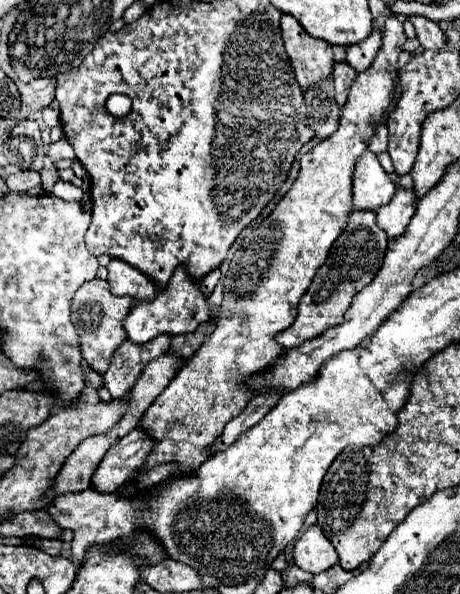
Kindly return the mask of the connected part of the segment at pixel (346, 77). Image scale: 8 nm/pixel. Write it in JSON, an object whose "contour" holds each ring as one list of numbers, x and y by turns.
{"contour":[[337,62,335,64,333,82,335,82,335,102,339,106,345,104,345,100,349,96,349,88,355,82,355,76,357,76,357,72,347,62]]}

